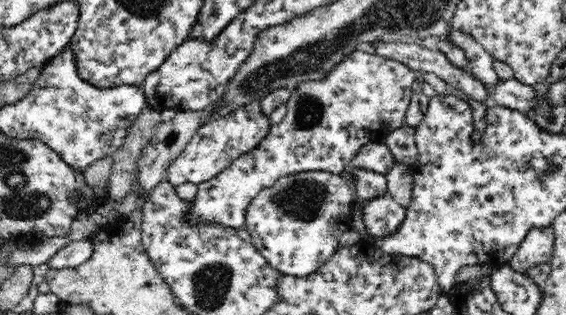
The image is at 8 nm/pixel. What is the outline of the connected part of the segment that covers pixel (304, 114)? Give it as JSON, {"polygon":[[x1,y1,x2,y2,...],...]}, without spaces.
{"polygon":[[358,49,335,64,322,79,302,81,289,95,283,120,271,125,269,135,266,135,260,145,230,162,230,165,214,178,197,185,198,190,191,201,192,208,188,211,188,218,197,223,220,223,222,227,243,230,248,203,264,187,272,187,280,177,304,171,340,174,347,170,362,146,385,143,386,137,392,131,406,125,411,87,416,76,417,73,404,63]]}

